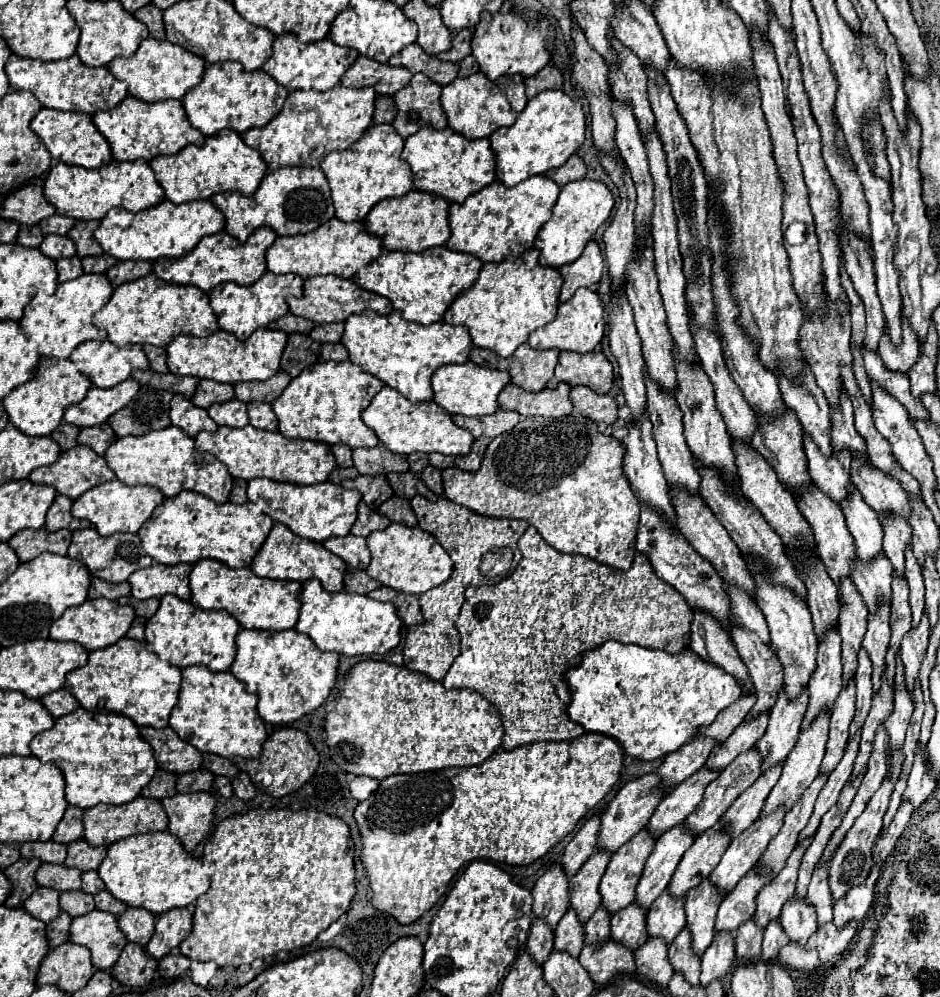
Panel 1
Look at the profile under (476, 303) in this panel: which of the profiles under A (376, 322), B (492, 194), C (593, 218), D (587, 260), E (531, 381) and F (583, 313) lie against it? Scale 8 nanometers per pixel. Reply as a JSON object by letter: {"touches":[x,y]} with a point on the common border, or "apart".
{"A":{"touches":[462,326]},"B":{"touches":[508,257]},"C":{"touches":[543,264]},"D":{"touches":[561,286]},"E":{"touches":[497,352]},"F":{"touches":[545,324]}}

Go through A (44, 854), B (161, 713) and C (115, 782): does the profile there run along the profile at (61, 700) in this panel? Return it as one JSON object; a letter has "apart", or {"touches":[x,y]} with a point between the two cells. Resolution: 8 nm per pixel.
{"A":"apart","B":{"touches":[72,695]},"C":{"touches":[67,714]}}

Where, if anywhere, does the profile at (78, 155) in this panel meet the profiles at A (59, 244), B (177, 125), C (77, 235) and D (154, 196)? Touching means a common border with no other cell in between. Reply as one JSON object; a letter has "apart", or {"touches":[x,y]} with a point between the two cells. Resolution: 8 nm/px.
{"A":"apart","B":{"touches":[102,136]},"C":"apart","D":{"touches":[82,166]}}

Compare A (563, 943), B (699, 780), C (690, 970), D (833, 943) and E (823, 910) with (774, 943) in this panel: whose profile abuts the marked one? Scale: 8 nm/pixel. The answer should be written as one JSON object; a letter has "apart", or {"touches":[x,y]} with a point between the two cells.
{"A":"apart","B":"apart","C":"apart","D":"apart","E":"apart"}

